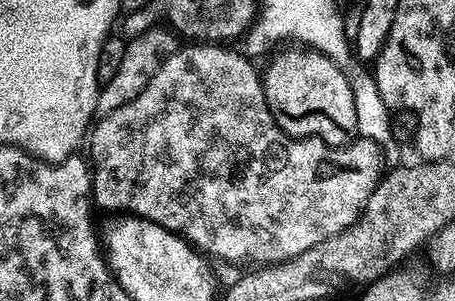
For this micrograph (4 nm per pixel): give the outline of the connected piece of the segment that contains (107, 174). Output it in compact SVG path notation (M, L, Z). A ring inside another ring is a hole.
M226 45L179 46L178 50L169 52L166 58L162 60L160 69L156 69L156 77L152 77L152 81L148 81L148 85L144 85L144 93L140 93L140 97L128 101L128 105L120 105L120 109L112 109L112 113L101 116L101 118L89 128L88 147L90 143L90 155L88 154L88 162L92 168L92 199L97 206L99 203L106 211L122 211L118 213L125 213L130 217L147 219L153 223L158 223L166 231L173 231L175 235L181 235L187 243L193 245L197 250L205 253L207 256L213 257L213 255L215 255L216 258L227 259L230 263L250 263L246 265L275 265L277 263L284 263L289 259L296 258L300 253L304 253L308 249L320 245L325 239L331 239L334 236L341 234L342 231L346 231L357 221L358 216L362 213L362 208L366 206L368 197L374 192L374 189L384 173L382 150L371 140L361 139L359 137L347 143L345 147L333 147L332 145L325 143L323 139L289 135L289 133L287 133L272 117L270 106L266 100L266 94L262 88L262 75L260 74L259 68L257 71L257 69L253 67L255 64L251 62L241 50L236 49L236 51L229 51L229 49L231 48Z

